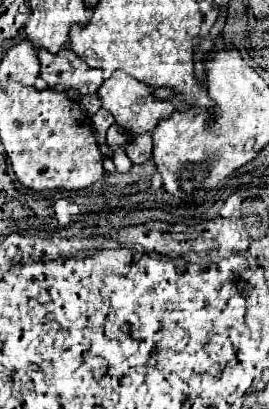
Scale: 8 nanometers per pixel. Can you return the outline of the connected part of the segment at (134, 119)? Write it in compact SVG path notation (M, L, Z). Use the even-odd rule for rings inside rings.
M114 72L112 78L108 78L102 88L98 88L98 98L102 102L102 108L112 112L116 124L124 126L128 136L138 136L138 134L144 134L144 132L152 132L154 126L158 124L158 120L162 118L168 118L174 108L184 108L182 102L172 102L172 100L158 100L152 92L150 86L134 80L132 76L126 76L124 72Z

